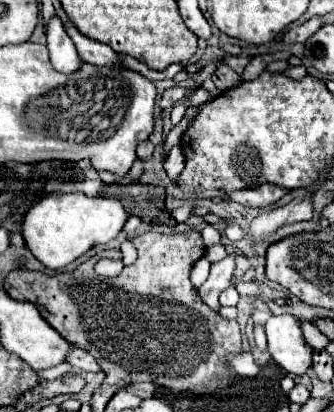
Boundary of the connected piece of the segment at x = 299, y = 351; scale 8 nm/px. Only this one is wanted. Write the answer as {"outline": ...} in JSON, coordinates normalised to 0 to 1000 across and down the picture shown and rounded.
{"outline":[[[865,760],[817,765],[793,784],[805,857],[817,876],[871,910],[907,910],[931,891],[937,842],[919,837],[901,779]]]}

